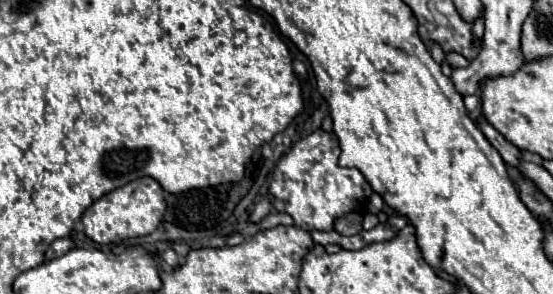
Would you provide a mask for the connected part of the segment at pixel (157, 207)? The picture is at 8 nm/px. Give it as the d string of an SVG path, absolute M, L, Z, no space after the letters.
M141 177L141 179L135 179L135 181L119 187L119 189L113 189L111 193L97 199L83 213L81 221L85 225L85 233L95 243L107 245L107 243L119 243L123 239L149 235L161 223L165 209L167 209L167 203L165 203L161 185L153 177Z

